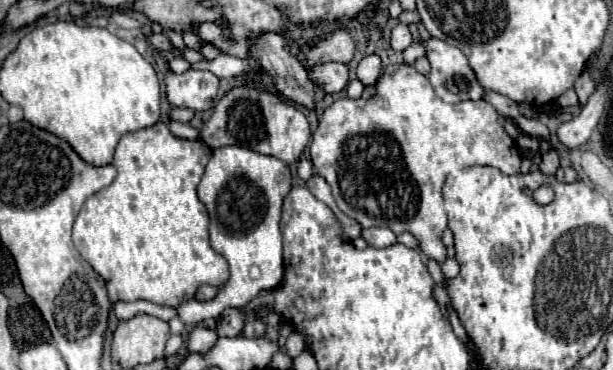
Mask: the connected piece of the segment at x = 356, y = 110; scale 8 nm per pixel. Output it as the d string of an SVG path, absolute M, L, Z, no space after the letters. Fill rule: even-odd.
M389 64L383 68L383 74L379 76L379 80L371 86L365 86L361 98L353 100L353 98L343 98L343 100L335 100L323 114L319 128L313 134L313 142L311 142L311 162L317 170L317 174L321 178L325 178L325 182L331 186L333 190L333 198L339 206L339 210L343 210L349 218L357 220L361 228L371 228L371 226L385 226L391 228L395 234L403 234L403 232L411 232L415 238L419 238L421 242L421 250L425 252L427 258L435 258L437 262L445 260L445 246L441 244L441 234L447 228L447 214L443 210L443 198L441 198L441 188L445 182L445 176L451 170L451 164L459 164L461 168L465 166L473 166L473 164L489 164L499 168L503 174L519 174L521 172L521 156L517 152L517 146L513 142L513 138L505 132L505 128L499 124L499 112L485 100L467 100L467 102L457 102L457 104L445 104L435 90L431 88L429 80L417 72L413 66L409 64Z

